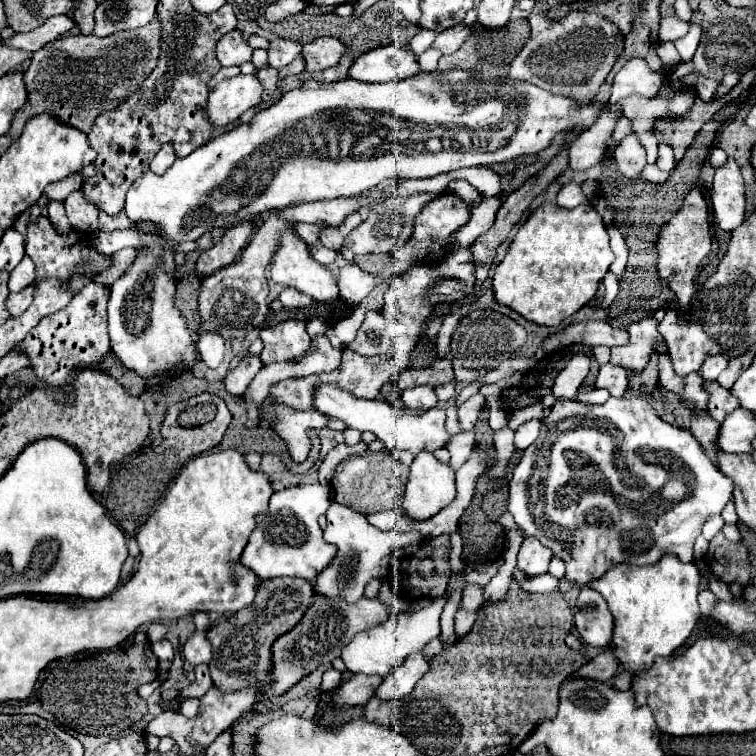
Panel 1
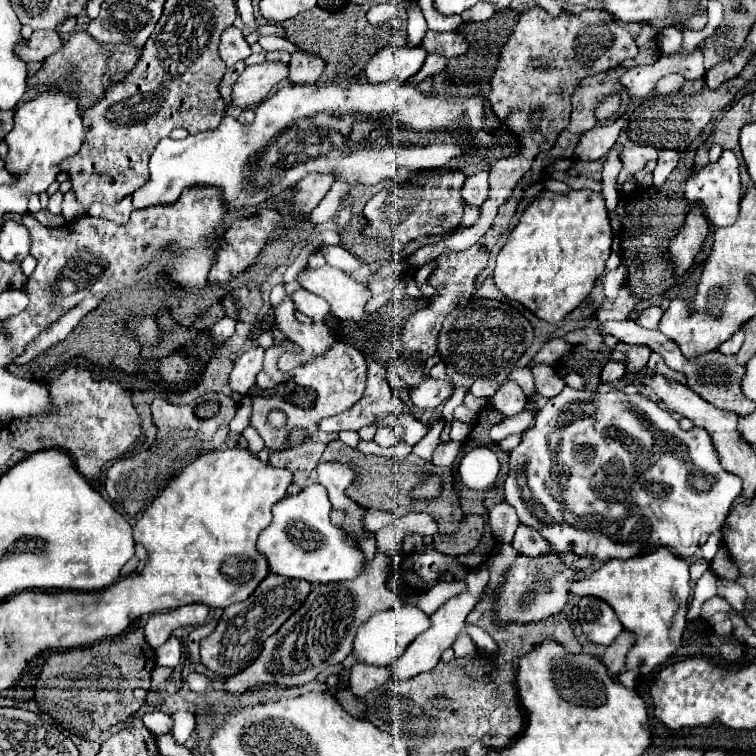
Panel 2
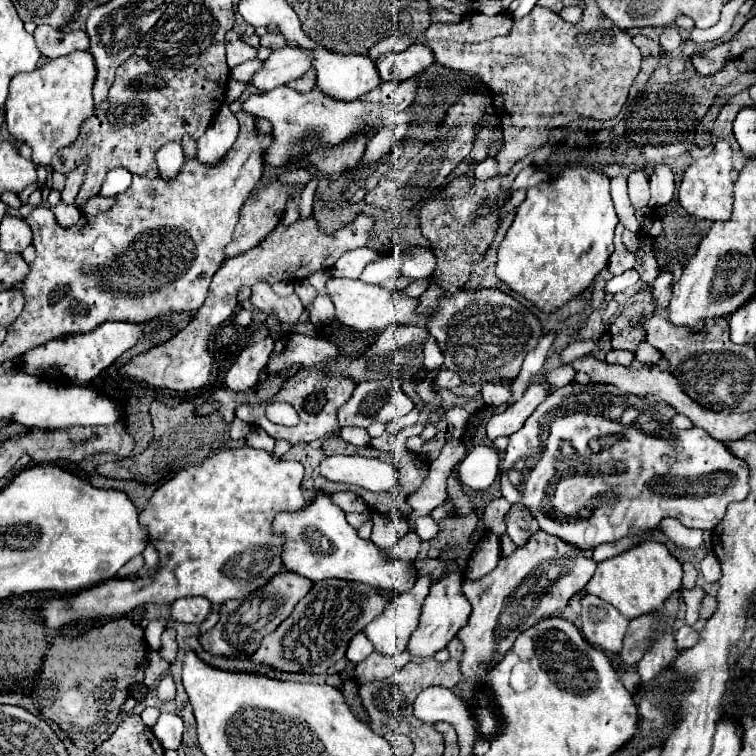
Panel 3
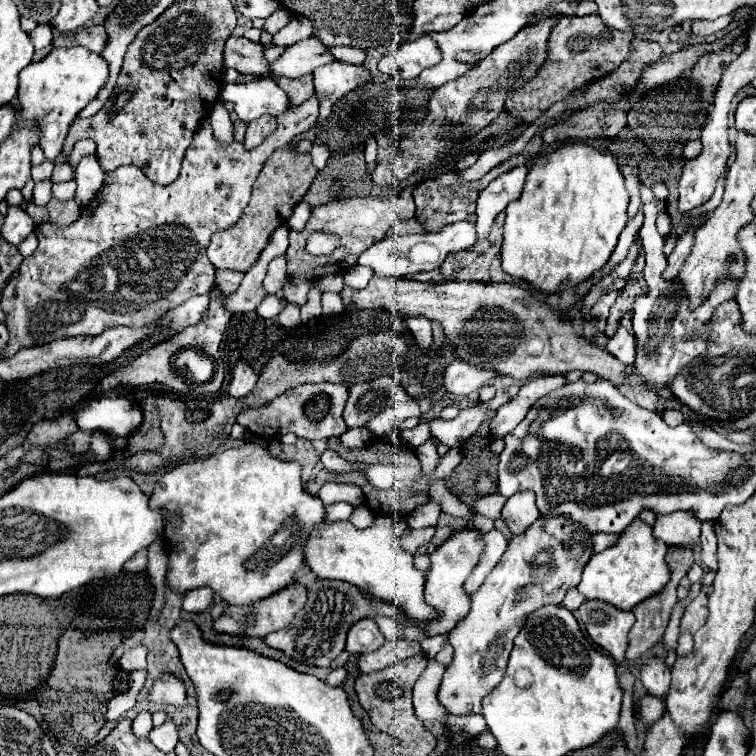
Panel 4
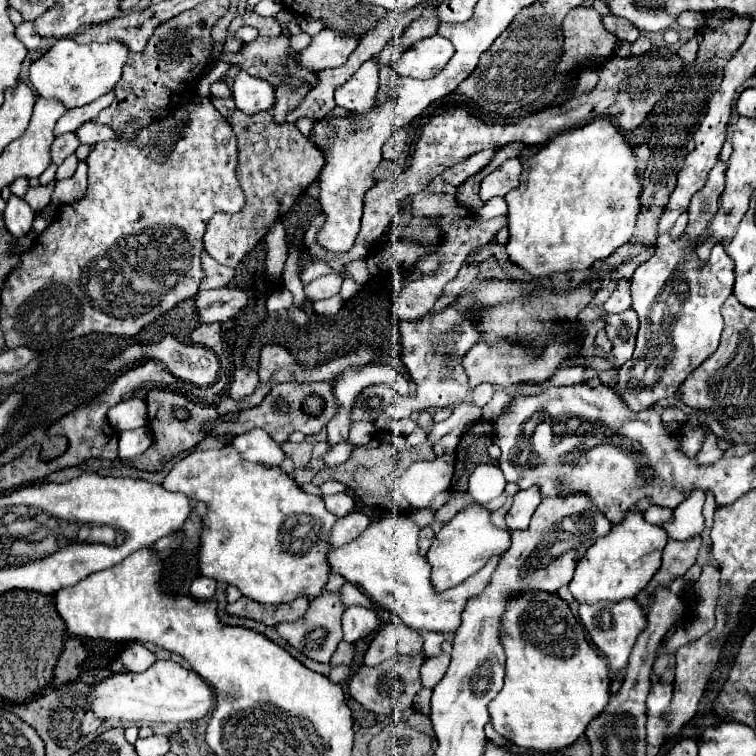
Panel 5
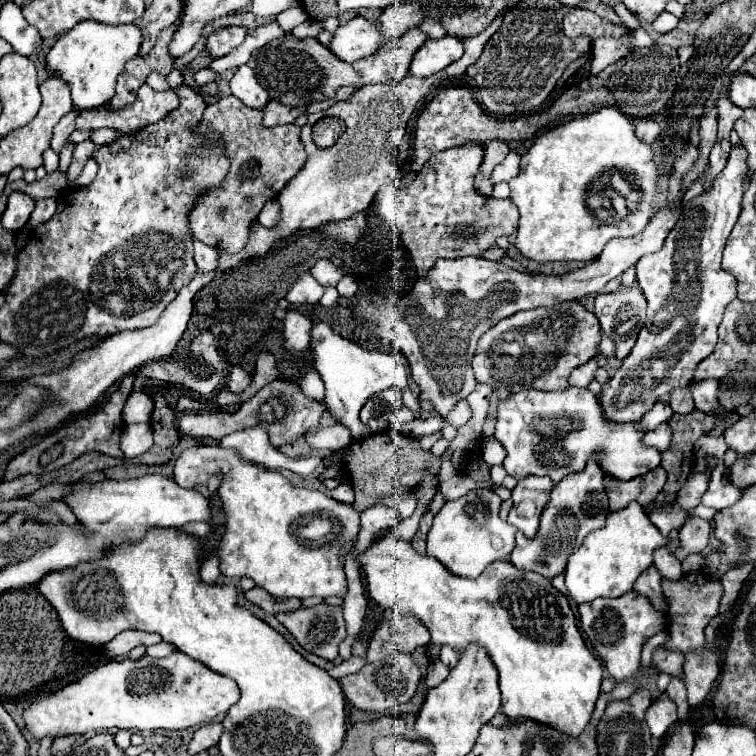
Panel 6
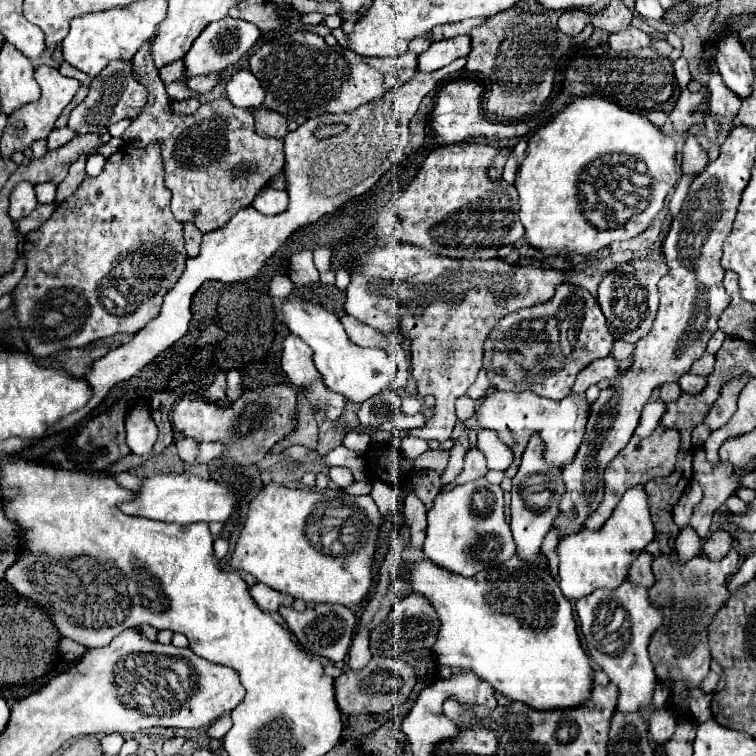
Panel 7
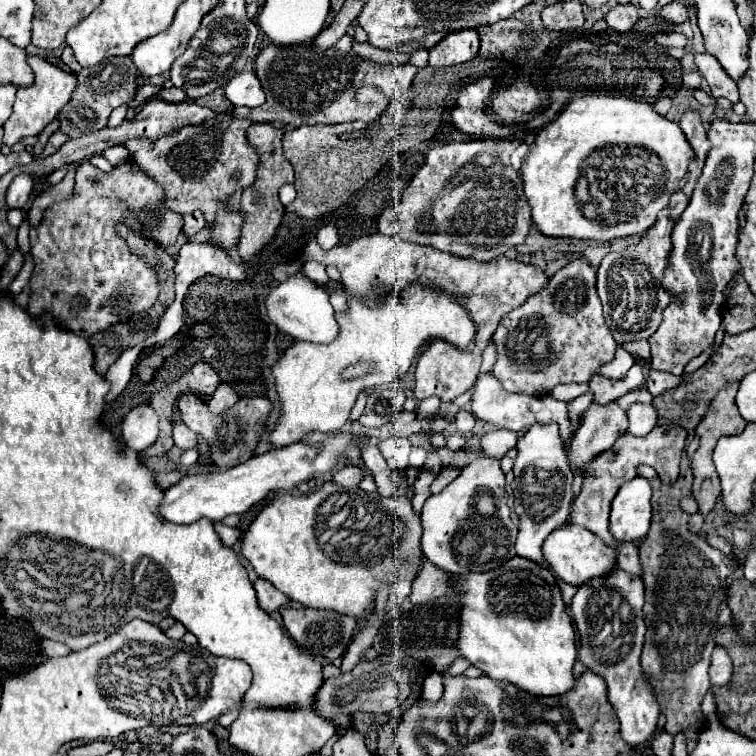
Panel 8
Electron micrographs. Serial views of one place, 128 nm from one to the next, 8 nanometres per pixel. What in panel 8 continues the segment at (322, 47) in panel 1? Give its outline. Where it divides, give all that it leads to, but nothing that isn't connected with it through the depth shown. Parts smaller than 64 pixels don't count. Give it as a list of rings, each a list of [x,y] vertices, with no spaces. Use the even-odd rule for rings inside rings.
[[[270,122],[266,124],[252,124],[248,128],[248,142],[258,150],[260,154],[260,166],[258,166],[258,176],[256,182],[242,192],[242,212],[244,212],[244,228],[240,232],[240,242],[238,242],[238,256],[242,260],[248,260],[254,256],[276,232],[280,226],[284,206],[278,202],[278,190],[282,184],[294,184],[294,170],[288,158],[282,152],[282,136],[284,132],[280,128],[274,128]]]

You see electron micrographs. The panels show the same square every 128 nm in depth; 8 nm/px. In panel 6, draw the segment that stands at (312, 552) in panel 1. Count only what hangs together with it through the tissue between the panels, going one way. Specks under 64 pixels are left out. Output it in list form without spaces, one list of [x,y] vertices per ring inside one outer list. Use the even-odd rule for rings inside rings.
[[[388,532],[376,542],[372,542],[364,552],[356,556],[362,572],[366,574],[368,596],[382,608],[390,608],[398,614],[414,614],[430,630],[432,640],[440,646],[452,646],[458,652],[464,650],[470,642],[480,644],[488,650],[500,674],[502,690],[502,714],[516,722],[518,720],[536,720],[538,724],[550,726],[566,736],[580,736],[584,726],[590,722],[594,704],[600,696],[602,684],[602,664],[586,648],[584,638],[578,632],[574,612],[564,594],[560,594],[550,580],[536,572],[522,572],[510,562],[496,560],[492,562],[478,578],[460,578],[452,576],[438,560],[432,556],[420,556],[410,542],[402,540],[396,532]],[[478,582],[502,582],[502,594],[498,602],[480,602],[478,600]]]

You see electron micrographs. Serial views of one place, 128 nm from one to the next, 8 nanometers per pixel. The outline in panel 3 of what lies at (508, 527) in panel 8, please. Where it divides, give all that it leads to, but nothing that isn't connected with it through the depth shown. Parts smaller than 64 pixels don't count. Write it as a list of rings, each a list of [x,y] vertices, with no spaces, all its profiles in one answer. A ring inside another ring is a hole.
[[[448,572],[440,582],[430,586],[430,594],[424,600],[422,606],[422,616],[420,616],[420,626],[418,630],[410,636],[408,642],[408,652],[412,658],[432,658],[438,650],[444,650],[452,638],[456,638],[456,632],[468,624],[468,616],[472,614],[472,606],[468,604],[466,596],[460,590],[460,582],[464,580],[462,572]]]

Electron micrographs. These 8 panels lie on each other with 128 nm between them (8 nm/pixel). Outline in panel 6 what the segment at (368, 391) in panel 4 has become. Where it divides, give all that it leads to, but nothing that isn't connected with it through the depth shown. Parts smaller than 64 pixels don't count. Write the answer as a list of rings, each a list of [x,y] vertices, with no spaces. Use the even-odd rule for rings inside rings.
[[[390,388],[366,400],[364,408],[360,410],[360,420],[372,432],[382,432],[386,430],[392,412],[396,412],[398,408],[402,408],[402,392],[398,388]]]

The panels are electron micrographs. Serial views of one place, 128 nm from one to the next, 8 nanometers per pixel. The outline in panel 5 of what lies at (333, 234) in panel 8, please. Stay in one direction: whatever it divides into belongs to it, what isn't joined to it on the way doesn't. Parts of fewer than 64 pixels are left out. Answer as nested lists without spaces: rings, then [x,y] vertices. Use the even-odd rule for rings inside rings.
[[[356,260],[356,262],[352,262],[352,264],[348,264],[346,268],[342,268],[340,272],[338,272],[342,278],[354,278],[356,282],[368,282],[368,272],[366,272],[366,264],[364,264],[364,260]],[[320,262],[320,264],[312,264],[312,266],[306,268],[306,272],[302,272],[302,284],[306,286],[306,284],[312,282],[314,278],[318,278],[318,276],[322,276],[322,274],[328,274],[328,272],[334,272],[328,264],[324,264],[324,262]]]

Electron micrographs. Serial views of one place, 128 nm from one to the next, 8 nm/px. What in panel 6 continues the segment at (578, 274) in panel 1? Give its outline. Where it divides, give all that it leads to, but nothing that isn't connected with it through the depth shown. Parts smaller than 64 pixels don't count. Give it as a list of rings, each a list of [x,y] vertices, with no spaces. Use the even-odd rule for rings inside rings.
[[[600,108],[592,114],[586,116],[574,116],[572,120],[564,122],[562,126],[556,126],[536,138],[532,148],[522,156],[520,164],[520,174],[512,178],[510,182],[510,198],[516,204],[520,212],[518,220],[518,232],[514,236],[514,248],[530,260],[536,262],[590,262],[594,260],[604,246],[612,238],[628,238],[636,236],[644,230],[644,226],[650,222],[654,216],[658,204],[656,204],[656,190],[658,190],[658,168],[654,164],[654,154],[652,148],[644,142],[640,142],[634,134],[634,122],[620,114],[616,108]],[[604,174],[622,174],[628,178],[632,188],[640,192],[640,200],[636,208],[626,210],[626,216],[618,216],[618,212],[608,204],[602,206],[600,202],[592,202],[592,188],[598,178]]]

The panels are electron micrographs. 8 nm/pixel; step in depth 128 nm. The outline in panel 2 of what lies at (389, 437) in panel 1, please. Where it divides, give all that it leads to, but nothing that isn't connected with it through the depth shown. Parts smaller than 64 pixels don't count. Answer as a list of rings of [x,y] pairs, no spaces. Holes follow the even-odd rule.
[[[400,412],[400,416],[380,416],[376,420],[376,424],[388,426],[388,428],[402,428],[400,440],[406,442],[408,446],[416,446],[428,432],[426,424],[422,424],[418,418],[414,418],[412,414],[406,414],[406,412]]]

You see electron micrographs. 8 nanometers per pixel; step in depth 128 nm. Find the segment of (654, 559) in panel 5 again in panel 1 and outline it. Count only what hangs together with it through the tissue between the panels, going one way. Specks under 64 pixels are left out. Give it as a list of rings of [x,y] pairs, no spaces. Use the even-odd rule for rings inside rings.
[[[666,554],[658,564],[652,564],[652,566],[616,564],[602,578],[592,580],[588,584],[590,588],[596,588],[610,606],[610,612],[614,616],[614,634],[612,634],[610,646],[614,648],[614,656],[624,670],[634,674],[640,670],[646,670],[652,666],[656,656],[670,656],[678,646],[684,644],[684,640],[692,634],[700,618],[700,608],[696,602],[700,580],[702,576],[696,564],[682,564],[676,556]],[[542,574],[542,576],[536,576],[536,578],[530,578],[526,582],[520,582],[520,588],[526,590],[526,592],[550,592],[550,590],[556,590],[558,588],[558,580],[552,578],[550,574]]]

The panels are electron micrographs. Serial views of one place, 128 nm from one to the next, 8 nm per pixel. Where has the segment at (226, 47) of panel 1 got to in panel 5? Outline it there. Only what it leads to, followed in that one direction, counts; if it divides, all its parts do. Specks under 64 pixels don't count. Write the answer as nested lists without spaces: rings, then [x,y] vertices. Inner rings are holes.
[[[258,36],[256,40],[242,44],[242,48],[236,54],[220,54],[222,62],[228,64],[236,64],[238,68],[244,68],[250,76],[260,76],[264,80],[268,80],[272,86],[280,86],[280,84],[288,84],[288,86],[300,86],[302,82],[314,86],[316,84],[316,74],[312,74],[306,68],[300,68],[296,64],[296,60],[292,58],[294,54],[288,54],[288,36],[278,36],[278,38],[266,38],[266,36]]]

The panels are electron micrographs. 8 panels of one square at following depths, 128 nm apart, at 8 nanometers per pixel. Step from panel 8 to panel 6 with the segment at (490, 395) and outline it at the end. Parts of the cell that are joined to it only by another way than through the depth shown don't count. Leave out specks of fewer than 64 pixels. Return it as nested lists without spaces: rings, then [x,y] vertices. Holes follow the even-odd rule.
[[[568,386],[560,392],[520,390],[498,404],[498,428],[494,438],[504,446],[504,470],[522,480],[526,476],[550,476],[558,484],[564,476],[584,470],[588,460],[598,460],[606,476],[632,480],[660,466],[660,452],[642,444],[644,430],[640,422],[606,420],[600,396],[588,388]]]

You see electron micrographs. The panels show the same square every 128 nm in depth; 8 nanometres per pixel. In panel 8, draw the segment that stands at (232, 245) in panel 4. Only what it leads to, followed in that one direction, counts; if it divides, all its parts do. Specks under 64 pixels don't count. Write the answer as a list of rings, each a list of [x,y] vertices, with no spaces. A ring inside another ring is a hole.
[[[218,112],[216,120],[178,128],[172,136],[160,136],[160,140],[126,140],[124,146],[130,150],[134,162],[166,190],[170,210],[178,214],[200,210],[208,226],[212,226],[220,204],[228,204],[236,192],[248,188],[256,178],[260,160],[246,138],[250,124],[248,118],[236,118],[232,112]]]

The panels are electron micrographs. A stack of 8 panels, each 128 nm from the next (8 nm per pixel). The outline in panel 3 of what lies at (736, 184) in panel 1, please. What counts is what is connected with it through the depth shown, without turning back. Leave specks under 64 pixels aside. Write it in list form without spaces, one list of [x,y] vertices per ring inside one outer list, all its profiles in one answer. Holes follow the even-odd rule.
[[[716,138],[714,142],[714,152],[706,158],[694,160],[690,168],[684,172],[684,180],[680,184],[680,204],[682,208],[698,218],[706,220],[730,220],[732,216],[732,188],[734,188],[734,166],[732,166],[732,148],[726,140]]]

